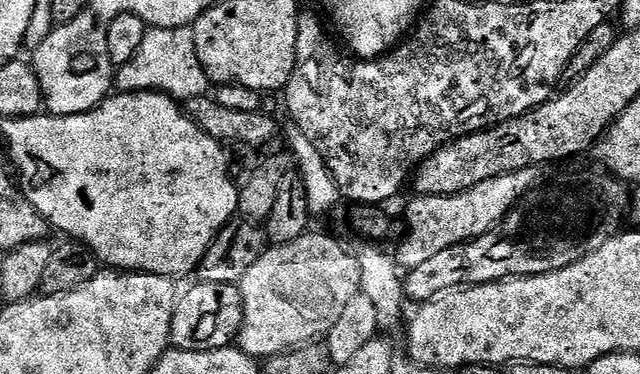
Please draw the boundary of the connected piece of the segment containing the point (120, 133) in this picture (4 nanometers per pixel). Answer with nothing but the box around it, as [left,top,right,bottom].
[22,92,239,278]

